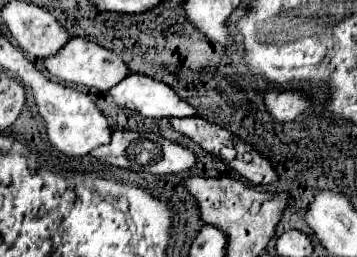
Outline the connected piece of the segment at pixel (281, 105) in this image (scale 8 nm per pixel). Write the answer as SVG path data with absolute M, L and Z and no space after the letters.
M270 91L264 97L264 105L266 105L272 121L288 123L288 121L294 121L294 117L310 105L310 99L306 99L302 93L294 93L294 91L284 91L284 93Z

